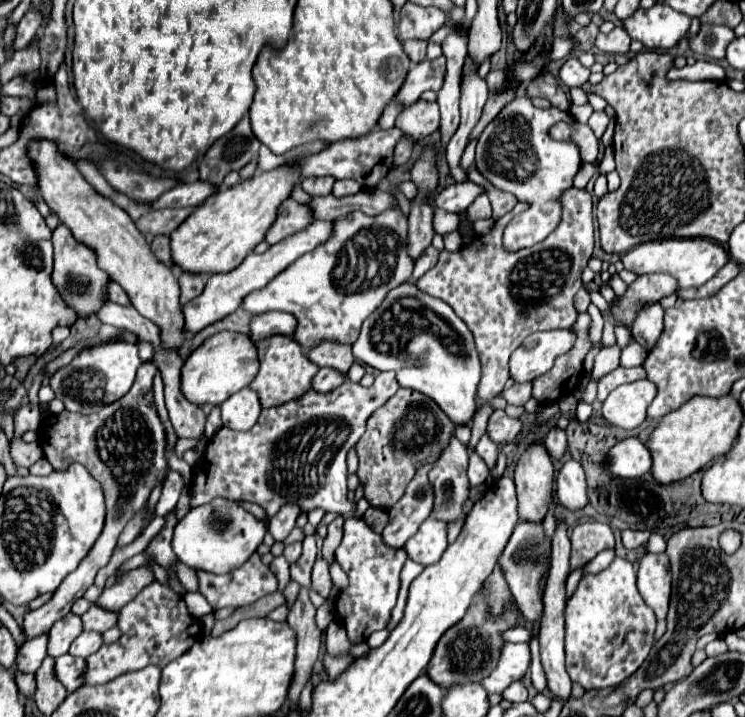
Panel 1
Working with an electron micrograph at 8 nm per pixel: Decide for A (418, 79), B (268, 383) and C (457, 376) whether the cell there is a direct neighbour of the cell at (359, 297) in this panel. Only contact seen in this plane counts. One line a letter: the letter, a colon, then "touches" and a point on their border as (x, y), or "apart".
A: apart
B: touches (299, 345)
C: touches (377, 308)

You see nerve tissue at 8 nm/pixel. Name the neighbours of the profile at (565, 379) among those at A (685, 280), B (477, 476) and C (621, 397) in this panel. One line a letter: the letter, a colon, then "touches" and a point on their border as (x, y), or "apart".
A: apart
B: apart
C: apart

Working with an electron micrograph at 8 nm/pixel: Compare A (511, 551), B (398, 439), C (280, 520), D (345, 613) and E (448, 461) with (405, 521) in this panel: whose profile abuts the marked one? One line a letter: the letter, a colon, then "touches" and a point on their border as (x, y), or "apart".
A: apart
B: touches (406, 485)
C: apart
D: touches (389, 544)
E: touches (433, 491)

